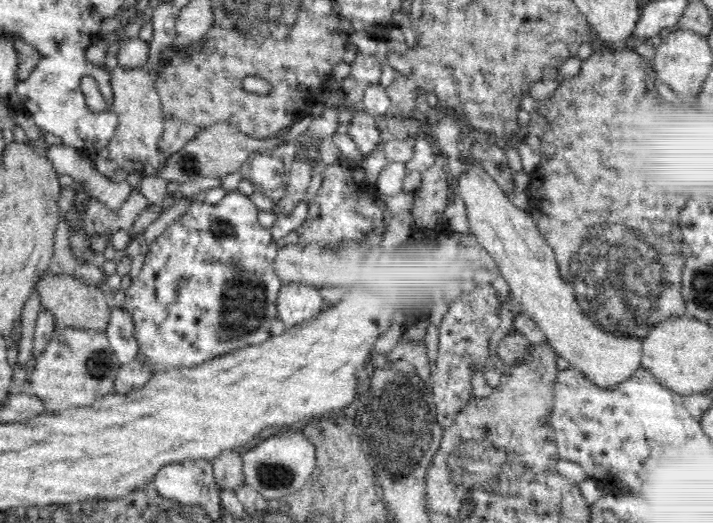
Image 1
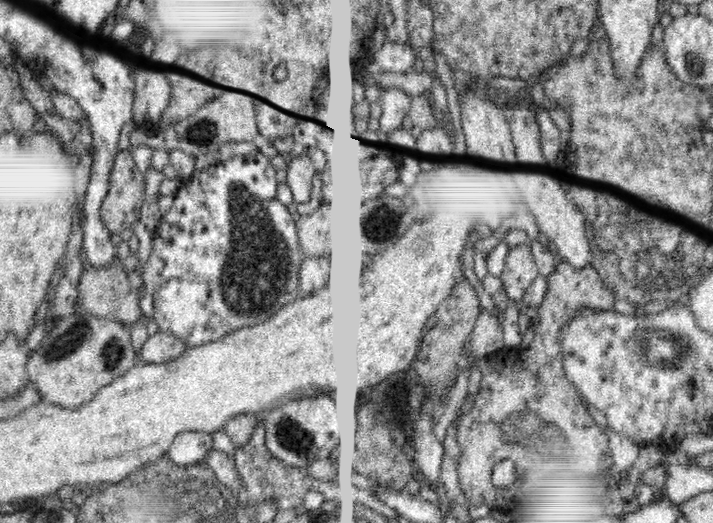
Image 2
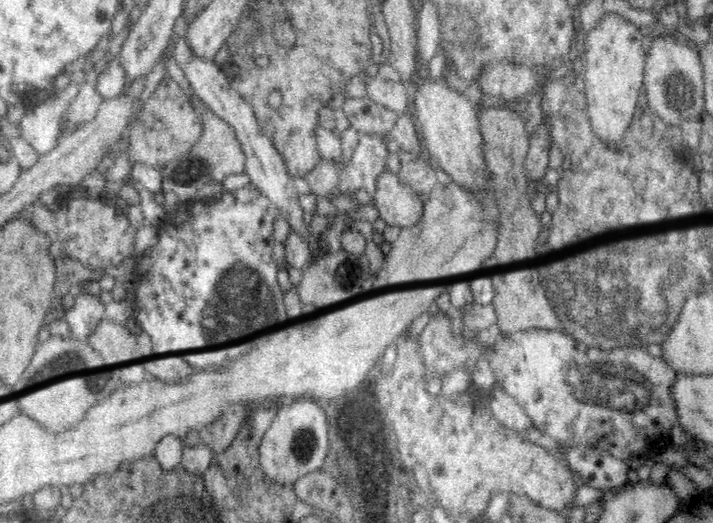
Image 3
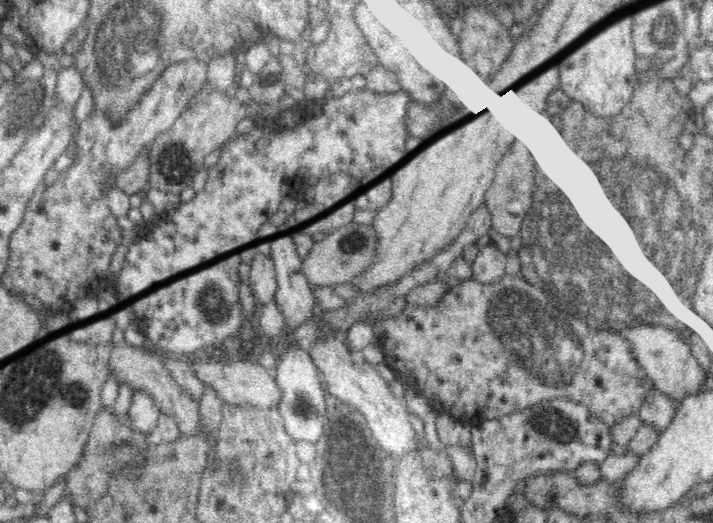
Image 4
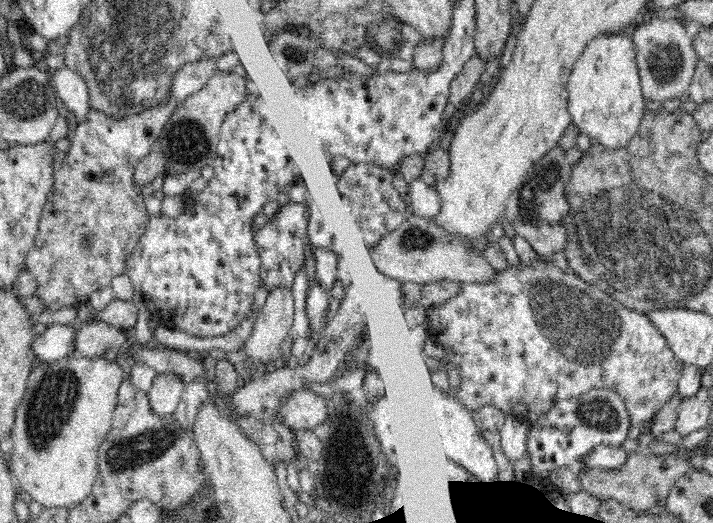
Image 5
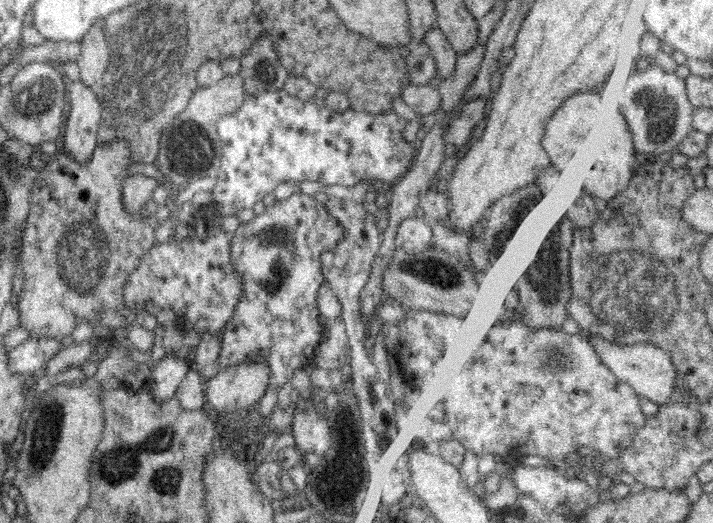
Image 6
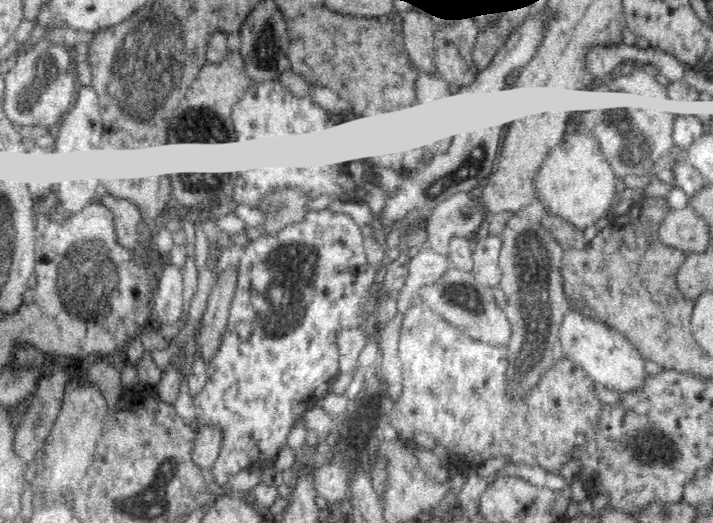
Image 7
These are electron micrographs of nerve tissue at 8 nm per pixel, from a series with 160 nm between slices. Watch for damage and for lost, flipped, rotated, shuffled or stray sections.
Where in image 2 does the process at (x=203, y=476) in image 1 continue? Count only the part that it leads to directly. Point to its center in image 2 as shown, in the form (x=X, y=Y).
(x=188, y=449)

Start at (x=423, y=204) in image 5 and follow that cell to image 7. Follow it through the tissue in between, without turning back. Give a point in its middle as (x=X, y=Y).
(x=426, y=268)

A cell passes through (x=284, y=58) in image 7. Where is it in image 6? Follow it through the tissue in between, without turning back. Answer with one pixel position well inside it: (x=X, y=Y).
(x=263, y=73)

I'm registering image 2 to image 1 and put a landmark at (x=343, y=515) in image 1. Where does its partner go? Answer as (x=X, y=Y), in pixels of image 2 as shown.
(x=374, y=485)

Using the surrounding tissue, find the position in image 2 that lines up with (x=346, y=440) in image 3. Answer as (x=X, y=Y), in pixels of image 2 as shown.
(x=381, y=417)

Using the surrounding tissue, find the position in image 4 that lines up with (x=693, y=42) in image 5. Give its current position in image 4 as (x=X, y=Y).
(x=682, y=17)

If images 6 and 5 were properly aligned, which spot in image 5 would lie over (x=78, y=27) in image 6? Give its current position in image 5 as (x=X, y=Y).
(x=61, y=23)

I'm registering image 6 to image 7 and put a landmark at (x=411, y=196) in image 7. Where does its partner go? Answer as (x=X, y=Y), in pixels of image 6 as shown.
(x=403, y=168)

